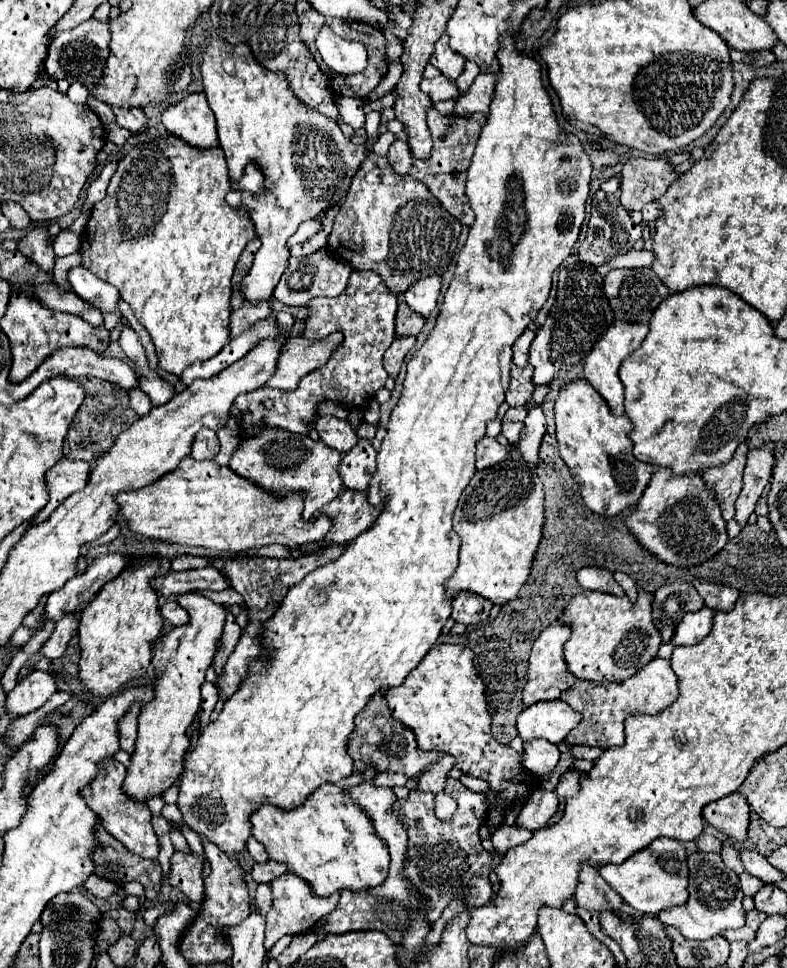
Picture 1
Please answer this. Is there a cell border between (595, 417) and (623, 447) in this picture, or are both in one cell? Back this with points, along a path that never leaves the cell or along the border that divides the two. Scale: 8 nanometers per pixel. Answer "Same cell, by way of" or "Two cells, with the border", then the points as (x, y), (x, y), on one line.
Same cell, by way of (596, 434)

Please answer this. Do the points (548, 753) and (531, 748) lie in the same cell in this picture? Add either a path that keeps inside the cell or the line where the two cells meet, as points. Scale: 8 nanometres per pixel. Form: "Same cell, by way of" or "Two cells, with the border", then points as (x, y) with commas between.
Same cell, by way of (538, 757)

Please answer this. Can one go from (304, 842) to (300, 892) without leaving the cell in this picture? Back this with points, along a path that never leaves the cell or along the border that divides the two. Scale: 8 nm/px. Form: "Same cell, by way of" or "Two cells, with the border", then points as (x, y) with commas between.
Two cells, with the border (288, 871), (295, 872), (295, 874), (307, 880), (308, 885), (311, 885), (313, 892), (317, 896), (327, 897), (335, 892), (340, 892)

